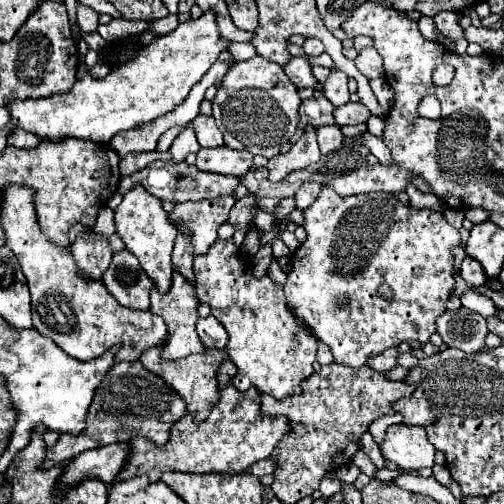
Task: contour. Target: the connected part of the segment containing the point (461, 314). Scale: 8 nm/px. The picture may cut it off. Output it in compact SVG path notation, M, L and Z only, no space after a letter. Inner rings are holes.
M459 308L439 316L437 332L447 346L459 348L467 354L477 354L485 348L485 336L489 334L489 328L481 314Z

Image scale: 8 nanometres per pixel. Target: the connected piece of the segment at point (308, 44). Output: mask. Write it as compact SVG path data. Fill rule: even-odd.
M307 38L305 44L303 44L303 50L305 50L307 56L319 56L319 54L325 52L321 40L315 40L315 38Z

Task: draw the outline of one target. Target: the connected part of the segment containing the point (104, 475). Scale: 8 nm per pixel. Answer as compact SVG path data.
M129 442L109 444L83 452L75 456L71 466L63 472L59 492L67 492L67 488L75 486L83 478L99 478L105 484L111 484L127 464L127 458L129 458Z

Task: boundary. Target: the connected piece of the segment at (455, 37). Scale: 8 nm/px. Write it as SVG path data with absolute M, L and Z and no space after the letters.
M453 10L439 12L435 16L435 24L437 24L437 28L439 28L441 34L445 34L449 40L455 42L455 46L457 46L455 52L457 54L465 54L465 48L467 48L469 42L467 42L465 34L463 34L463 28L459 26L459 18L461 18L461 14L453 12Z

